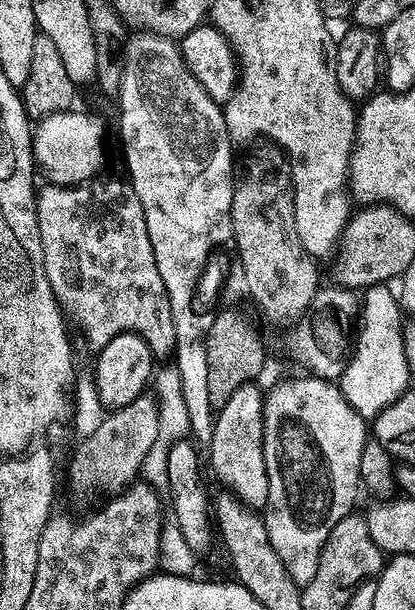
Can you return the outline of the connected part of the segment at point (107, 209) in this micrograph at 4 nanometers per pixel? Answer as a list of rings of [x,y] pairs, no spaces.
[[[69,186],[66,188],[48,188],[49,190],[38,193],[33,209],[34,223],[39,223],[39,252],[43,255],[43,268],[41,264],[42,279],[47,281],[51,288],[51,295],[54,296],[59,311],[68,321],[75,323],[79,327],[81,335],[87,339],[87,344],[92,350],[105,347],[113,338],[124,334],[144,334],[151,332],[159,324],[158,308],[161,304],[155,301],[155,288],[159,284],[159,275],[155,269],[155,259],[151,254],[151,243],[147,227],[143,222],[143,213],[140,212],[138,203],[134,199],[126,200],[123,196],[115,196],[110,200],[107,196],[94,196],[87,189],[87,186]]]

